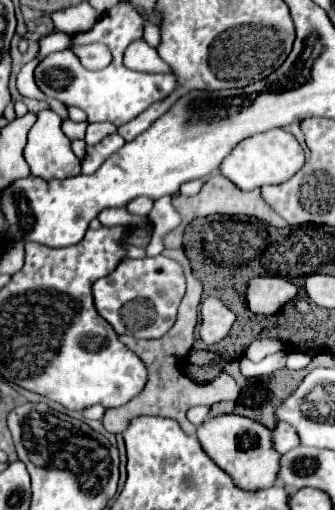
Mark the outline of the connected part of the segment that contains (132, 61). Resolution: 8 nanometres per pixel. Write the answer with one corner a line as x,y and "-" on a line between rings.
143,39
133,41
127,49
125,49
125,67
135,69
135,71
145,71
145,73
169,73
171,69
167,69
157,51
153,47
149,47

